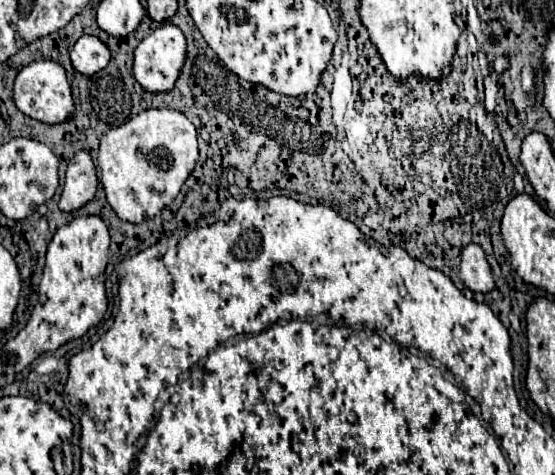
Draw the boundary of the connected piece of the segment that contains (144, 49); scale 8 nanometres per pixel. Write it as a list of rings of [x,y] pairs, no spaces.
[[[164,23],[156,31],[152,31],[134,51],[134,77],[136,81],[150,93],[156,91],[170,91],[184,67],[186,59],[186,37],[184,33],[172,25]]]

